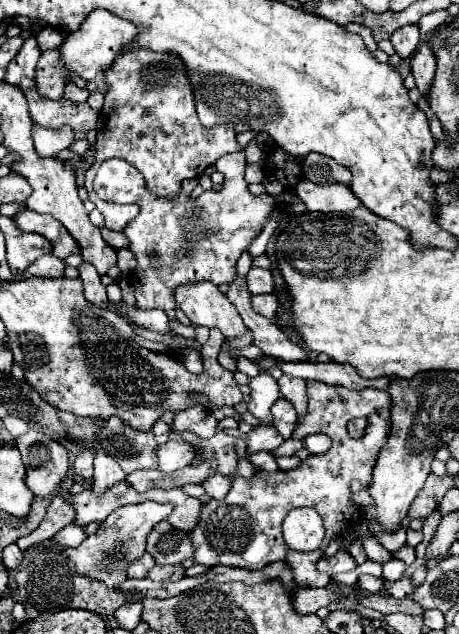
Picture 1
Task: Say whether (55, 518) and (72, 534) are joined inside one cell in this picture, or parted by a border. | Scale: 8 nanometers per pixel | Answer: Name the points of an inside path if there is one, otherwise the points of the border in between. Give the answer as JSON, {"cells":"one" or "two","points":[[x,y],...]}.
{"cells":"two","points":[[45,545],[63,527],[75,522]]}

